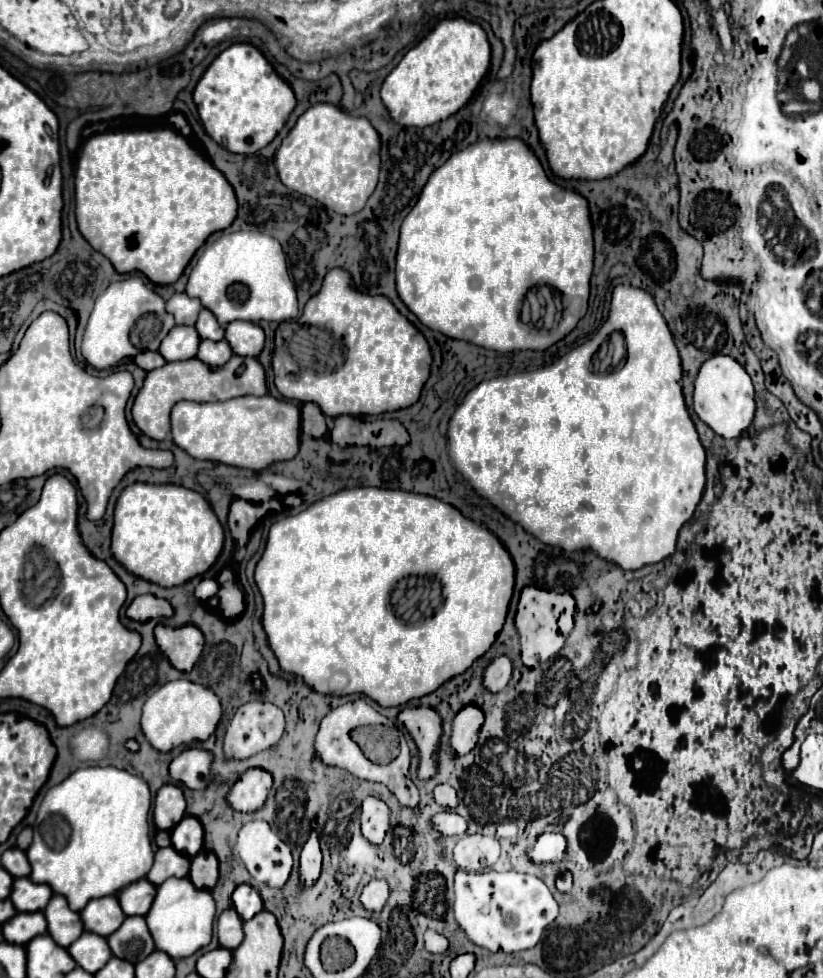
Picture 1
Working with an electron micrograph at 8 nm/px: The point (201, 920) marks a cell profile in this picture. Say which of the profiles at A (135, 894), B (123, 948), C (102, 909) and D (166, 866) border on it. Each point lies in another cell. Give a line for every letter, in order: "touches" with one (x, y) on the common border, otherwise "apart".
A: touches (153, 901)
B: touches (149, 932)
C: apart
D: touches (172, 877)

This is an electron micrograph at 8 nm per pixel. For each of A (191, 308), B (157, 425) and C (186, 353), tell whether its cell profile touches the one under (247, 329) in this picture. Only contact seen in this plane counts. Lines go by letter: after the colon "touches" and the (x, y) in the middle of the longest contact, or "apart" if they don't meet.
A: apart
B: touches (244, 355)
C: apart

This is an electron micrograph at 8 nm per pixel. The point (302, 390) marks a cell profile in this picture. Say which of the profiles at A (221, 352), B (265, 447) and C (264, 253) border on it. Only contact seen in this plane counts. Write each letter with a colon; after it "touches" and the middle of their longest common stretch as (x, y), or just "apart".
A: apart
B: touches (292, 400)
C: touches (289, 319)

